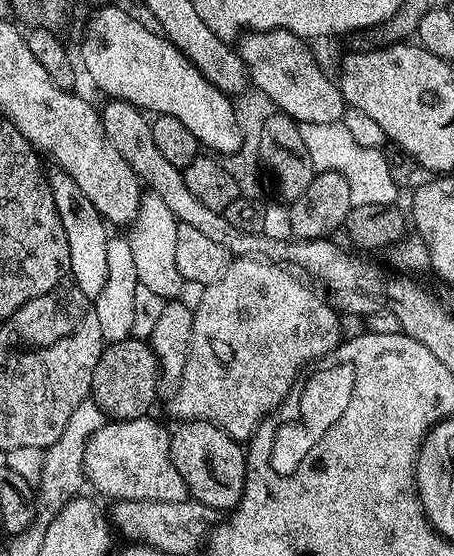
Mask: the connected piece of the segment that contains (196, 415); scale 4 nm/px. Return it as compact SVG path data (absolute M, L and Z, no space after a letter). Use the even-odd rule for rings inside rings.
M232 258L227 268L213 282L206 284L202 291L199 304L196 302L193 307L191 348L185 361L183 378L177 384L179 392L171 399L171 411L179 421L217 421L232 437L247 441L265 416L292 394L304 368L339 346L340 316L298 274L266 259Z

